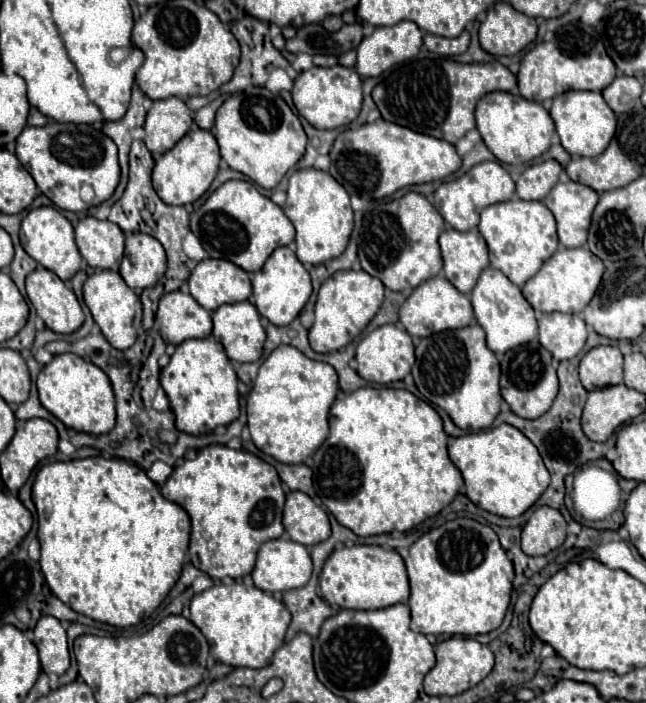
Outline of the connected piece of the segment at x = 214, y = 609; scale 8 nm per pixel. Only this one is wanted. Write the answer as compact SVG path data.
M216 584L190 602L190 620L204 632L210 654L228 666L264 668L270 664L276 648L284 642L291 614L270 592L246 584Z

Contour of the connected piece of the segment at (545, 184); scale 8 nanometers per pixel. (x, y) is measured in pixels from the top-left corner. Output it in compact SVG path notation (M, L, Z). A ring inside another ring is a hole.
M556 160L532 164L516 182L516 192L522 200L542 200L558 182L562 166Z

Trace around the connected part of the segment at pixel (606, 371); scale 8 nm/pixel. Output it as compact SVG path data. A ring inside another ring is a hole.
M596 346L580 362L580 382L586 390L622 382L622 352L616 346Z

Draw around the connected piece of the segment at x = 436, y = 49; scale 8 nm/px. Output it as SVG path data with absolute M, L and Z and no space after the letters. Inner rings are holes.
M462 32L456 38L444 38L444 36L432 36L432 34L424 34L424 46L440 56L456 56L468 50L470 44L470 34Z

